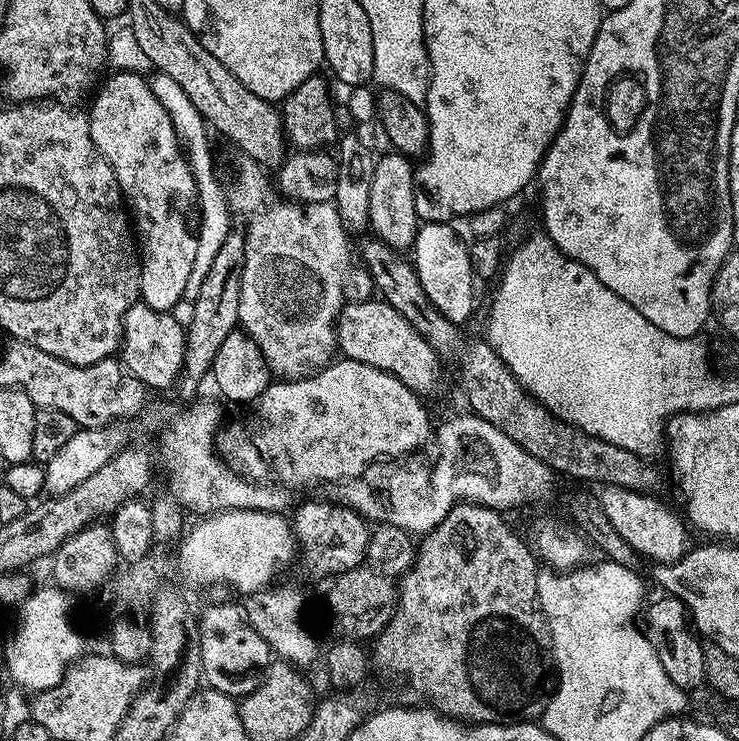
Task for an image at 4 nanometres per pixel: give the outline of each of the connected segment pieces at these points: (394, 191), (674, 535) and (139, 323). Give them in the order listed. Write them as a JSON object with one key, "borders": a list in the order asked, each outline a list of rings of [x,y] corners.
{"borders":[[[[388,150],[384,157],[379,157],[374,166],[374,178],[370,182],[370,218],[368,219],[371,231],[375,239],[381,240],[386,246],[404,254],[416,243],[416,229],[418,219],[416,210],[418,207],[418,192],[416,187],[416,177],[414,175],[414,164],[407,156],[395,150]]],[[[628,490],[623,493],[624,500],[603,501],[604,513],[610,520],[610,526],[634,546],[634,550],[640,553],[641,557],[657,560],[660,566],[673,564],[675,560],[681,560],[684,553],[689,551],[688,532],[685,521],[674,516],[660,500],[648,496],[652,494],[641,494],[636,490]]],[[[138,302],[130,306],[124,319],[122,363],[149,389],[171,389],[184,366],[185,339],[186,328],[175,321],[171,312],[159,312],[148,304]]]]}

